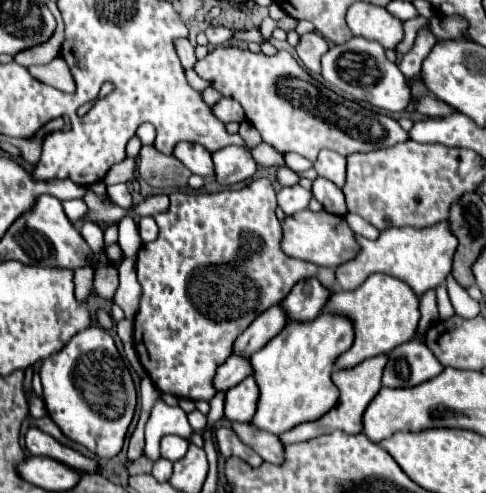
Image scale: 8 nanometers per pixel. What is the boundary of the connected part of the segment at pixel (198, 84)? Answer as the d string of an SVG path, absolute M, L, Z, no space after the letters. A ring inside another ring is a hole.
M188 69L185 71L185 73L187 81L193 89L202 91L205 88L210 87L209 83L201 79L193 69Z

